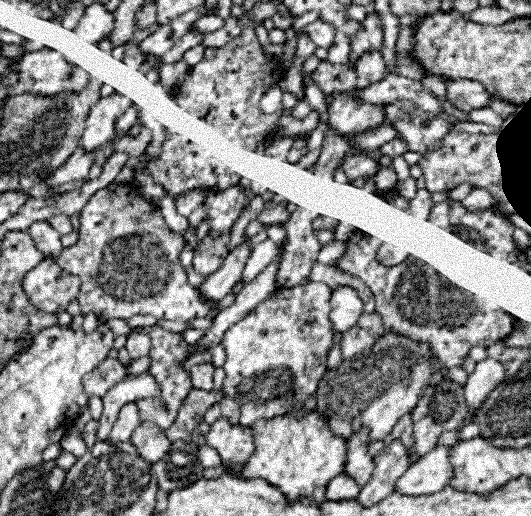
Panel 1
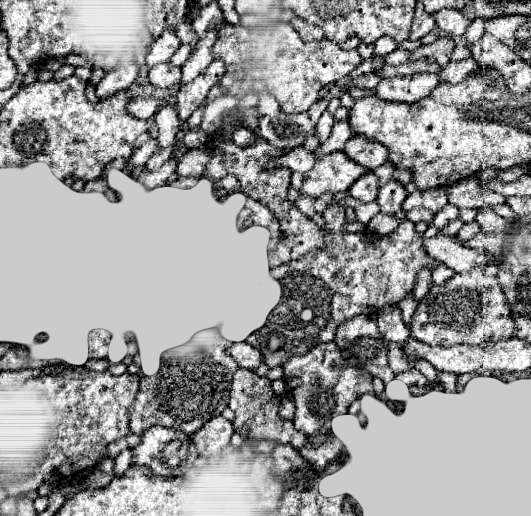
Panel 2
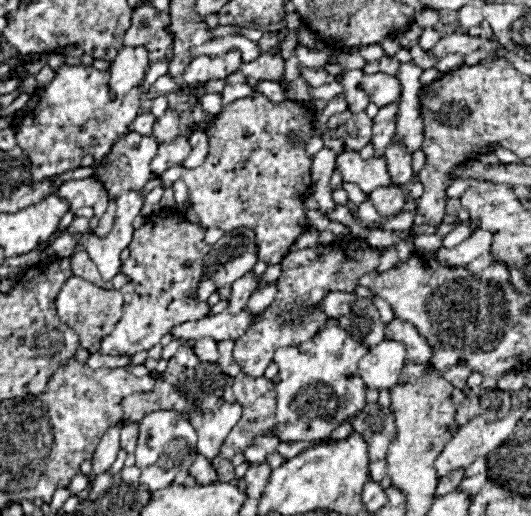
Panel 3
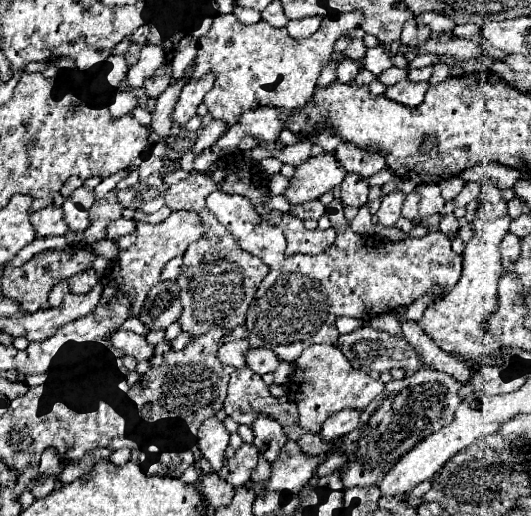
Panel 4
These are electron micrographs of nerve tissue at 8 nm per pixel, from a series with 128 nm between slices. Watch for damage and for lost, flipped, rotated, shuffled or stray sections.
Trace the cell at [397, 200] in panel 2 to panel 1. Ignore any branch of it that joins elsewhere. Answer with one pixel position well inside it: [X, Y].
[371, 68]

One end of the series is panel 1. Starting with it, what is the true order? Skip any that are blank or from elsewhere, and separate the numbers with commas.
1, 3, 2, 4

